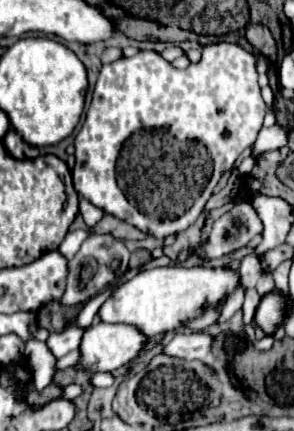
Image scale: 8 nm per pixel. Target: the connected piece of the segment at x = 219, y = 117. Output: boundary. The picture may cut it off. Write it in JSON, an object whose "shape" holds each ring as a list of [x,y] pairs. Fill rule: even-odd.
{"shape":[[[220,42],[220,44],[206,46],[202,60],[200,60],[198,64],[190,64],[186,70],[174,68],[170,62],[166,62],[166,60],[162,58],[162,54],[158,54],[158,52],[154,52],[154,50],[140,50],[140,52],[138,52],[136,56],[132,56],[132,58],[120,58],[120,60],[116,60],[116,62],[104,64],[102,70],[100,70],[100,76],[98,76],[98,80],[96,80],[96,86],[94,86],[94,96],[92,96],[90,108],[88,108],[88,112],[86,112],[86,120],[84,120],[84,124],[82,124],[82,130],[78,132],[78,136],[76,136],[76,140],[74,140],[74,146],[76,146],[76,166],[74,166],[74,170],[72,170],[72,178],[74,178],[74,188],[76,188],[76,192],[78,192],[80,196],[84,196],[88,202],[92,202],[96,208],[104,210],[106,214],[116,216],[116,218],[120,218],[120,220],[124,220],[124,222],[128,222],[128,224],[140,228],[142,232],[146,232],[146,234],[150,234],[150,236],[154,236],[154,238],[166,238],[166,236],[174,236],[174,234],[186,230],[186,228],[188,228],[192,222],[196,222],[196,218],[202,214],[204,204],[206,204],[208,198],[212,196],[212,190],[214,190],[216,182],[220,180],[220,176],[222,176],[228,168],[234,166],[234,162],[238,160],[238,156],[240,156],[246,148],[252,146],[252,142],[256,140],[256,136],[258,136],[258,132],[260,132],[260,128],[262,128],[262,120],[264,120],[264,114],[266,114],[266,104],[264,104],[264,100],[262,100],[260,86],[258,86],[258,72],[256,72],[256,68],[254,68],[256,60],[258,60],[258,58],[256,58],[254,54],[242,50],[240,46]],[[190,90],[204,90],[204,92],[208,94],[208,108],[206,108],[208,112],[202,112],[202,114],[196,112],[200,106],[204,108],[204,104],[198,104],[198,100],[194,100],[194,96],[192,96]],[[162,128],[166,130],[166,136],[180,138],[180,140],[198,140],[200,144],[204,144],[206,150],[208,150],[208,154],[210,154],[210,158],[212,158],[212,162],[214,162],[214,172],[210,172],[210,174],[200,174],[200,178],[184,178],[184,174],[176,174],[176,170],[168,170],[168,174],[164,174],[164,178],[152,178],[152,186],[148,186],[148,182],[140,182],[140,186],[120,186],[120,190],[118,190],[120,174],[116,174],[116,160],[118,160],[118,154],[120,154],[120,150],[122,150],[122,144],[124,144],[134,132],[138,132],[138,130],[152,130],[152,132],[154,132],[154,130],[162,130]],[[164,212],[166,212],[166,216],[168,216],[170,212],[172,212],[172,216],[180,216],[182,212],[184,212],[184,214],[182,214],[180,218],[172,218],[172,222],[148,222],[148,218],[152,218],[152,216],[164,218]]]}

